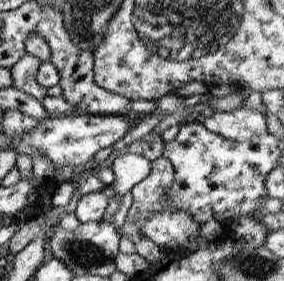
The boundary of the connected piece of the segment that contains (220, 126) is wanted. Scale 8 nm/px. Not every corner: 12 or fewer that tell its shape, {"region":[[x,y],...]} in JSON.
{"region":[[245,106],[199,121],[229,140],[266,131],[266,116]]}

